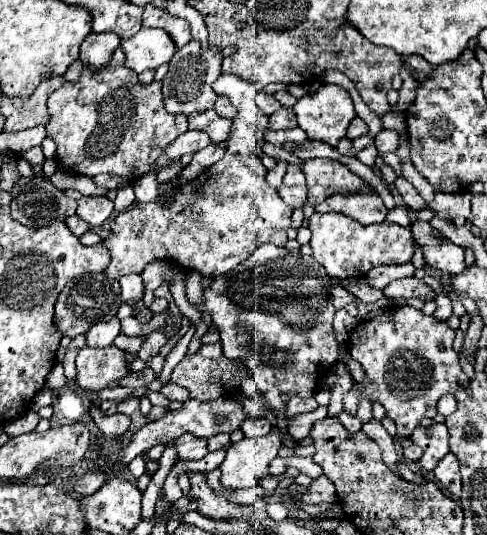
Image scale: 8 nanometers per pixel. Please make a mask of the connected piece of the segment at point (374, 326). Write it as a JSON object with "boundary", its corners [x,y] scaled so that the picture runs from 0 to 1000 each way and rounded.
{"boundary":[[[842,572],[797,576],[764,598],[739,598],[719,624],[715,643],[723,669],[743,680],[756,710],[731,718],[719,736],[710,736],[706,768],[729,778],[735,748],[747,736],[756,748],[780,751],[793,763],[793,774],[813,789],[817,815],[838,819],[867,781],[895,778],[895,751],[912,736],[936,733],[965,714],[945,692],[945,677],[936,677],[928,639],[932,617],[916,602],[891,591],[871,591]]]}

